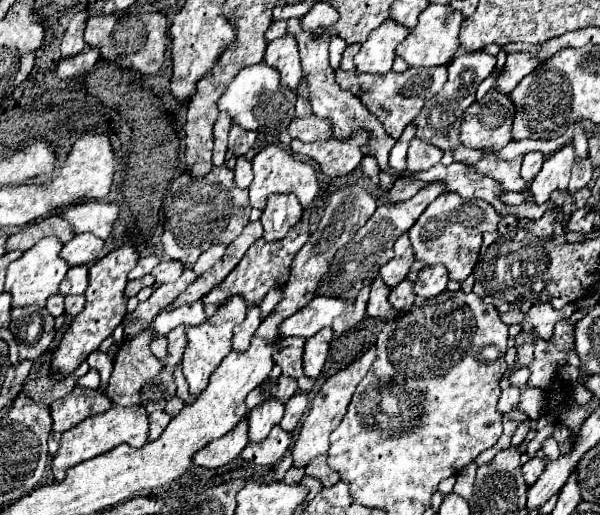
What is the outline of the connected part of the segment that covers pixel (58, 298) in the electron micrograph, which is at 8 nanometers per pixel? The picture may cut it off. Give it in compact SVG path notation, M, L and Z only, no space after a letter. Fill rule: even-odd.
M60 293L52 295L52 297L48 299L46 307L50 309L52 317L60 317L60 315L64 315L64 295L60 295Z

